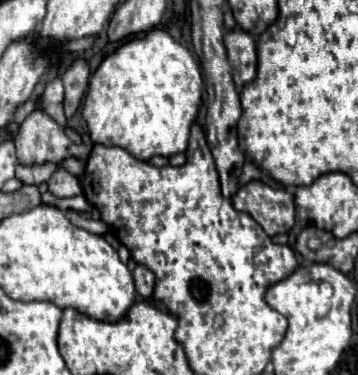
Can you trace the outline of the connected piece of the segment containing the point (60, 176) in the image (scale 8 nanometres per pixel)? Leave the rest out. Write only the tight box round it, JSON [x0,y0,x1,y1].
[48,169,82,197]

